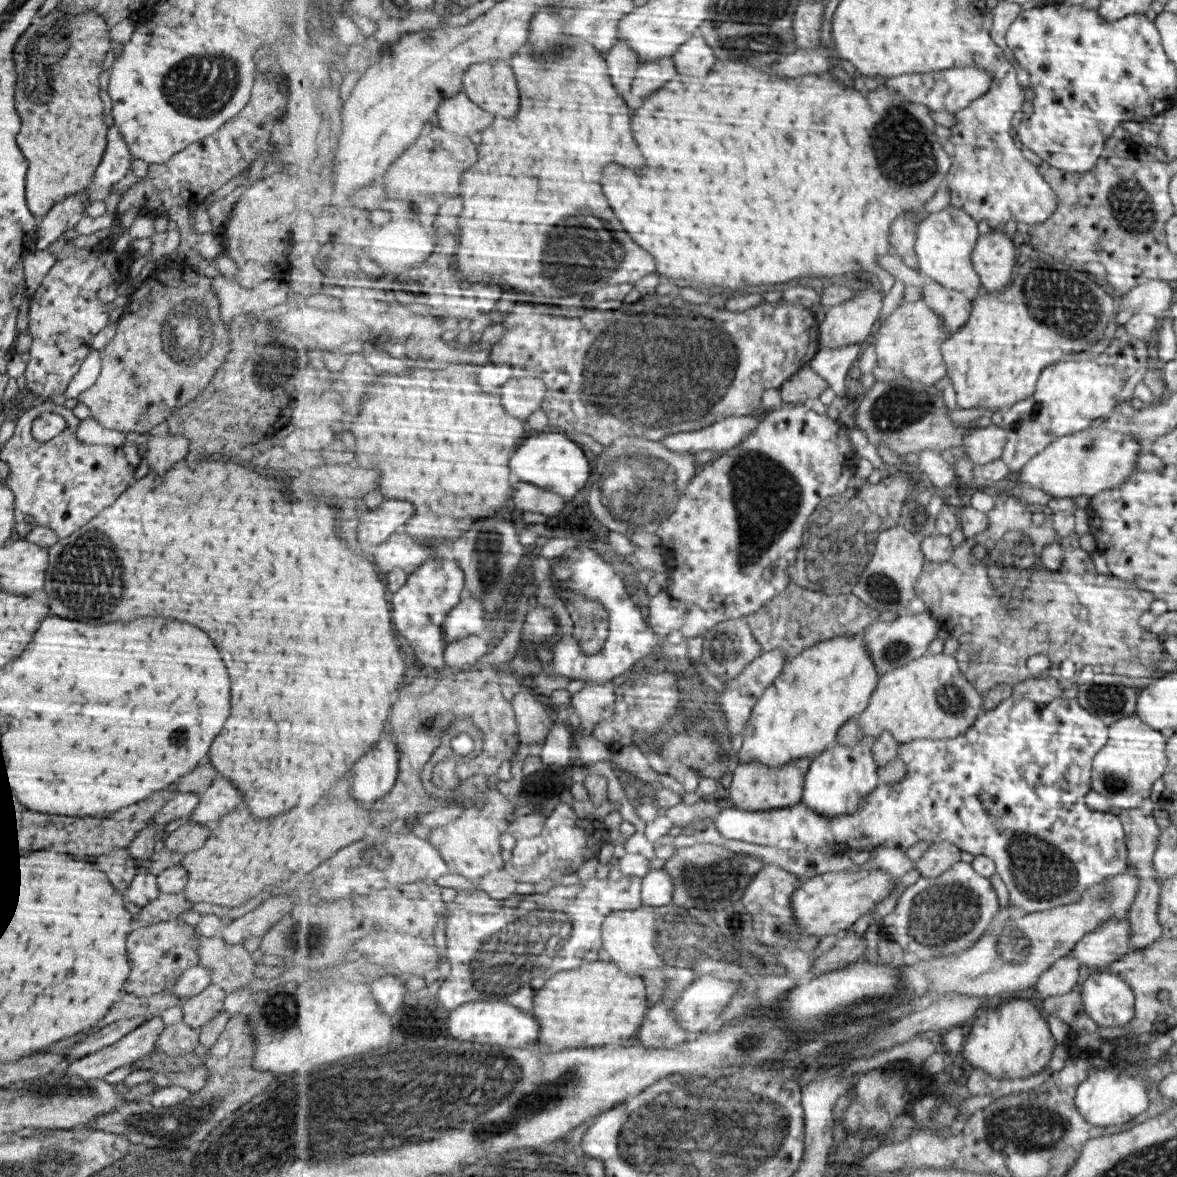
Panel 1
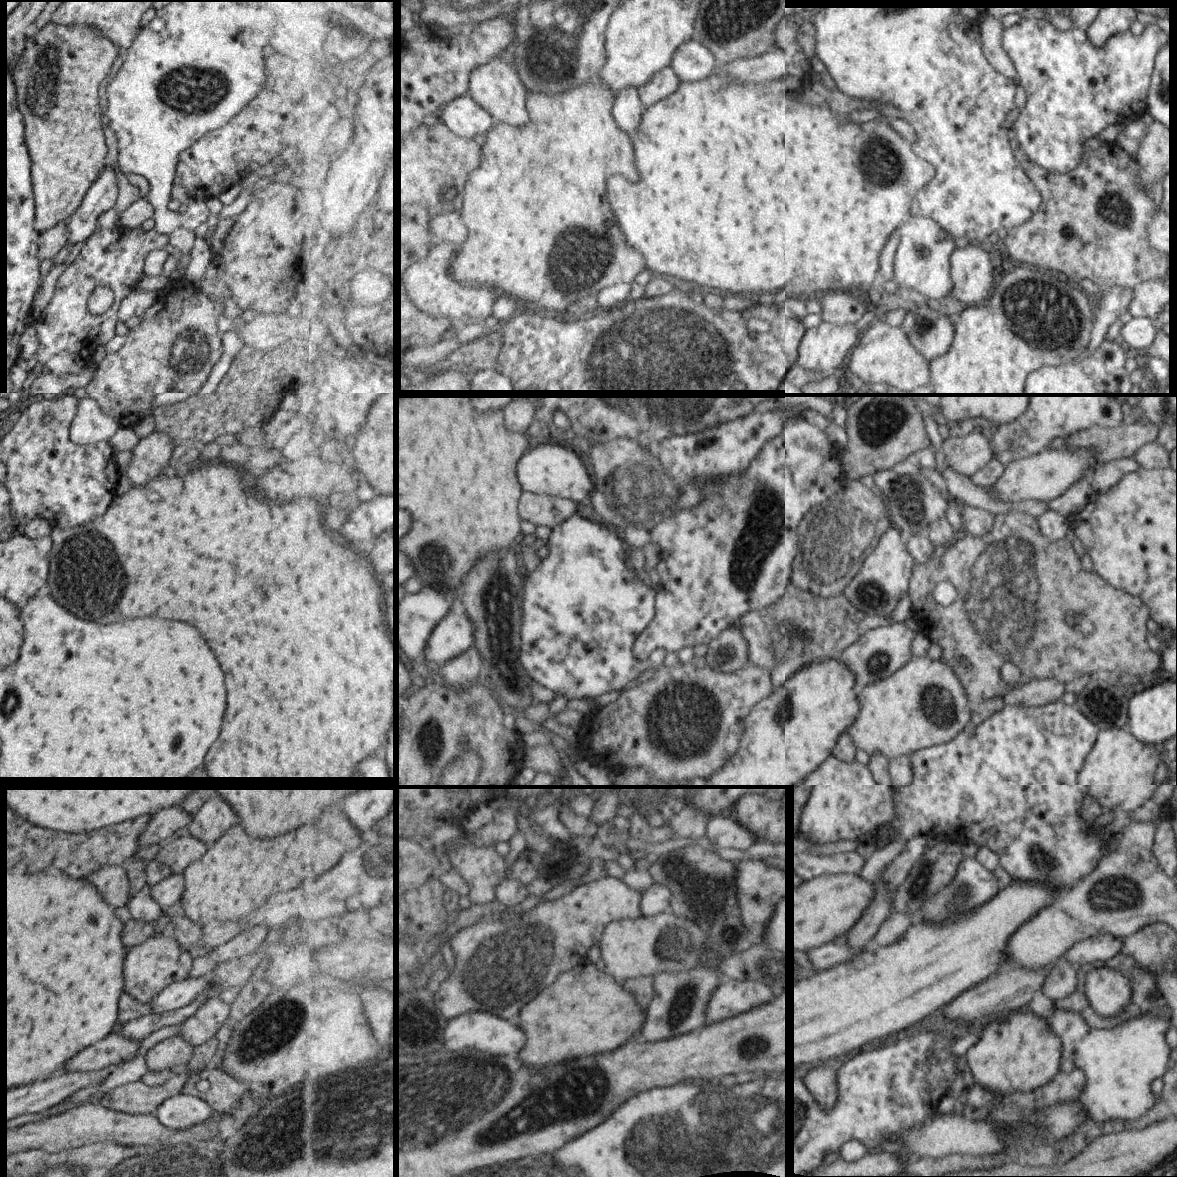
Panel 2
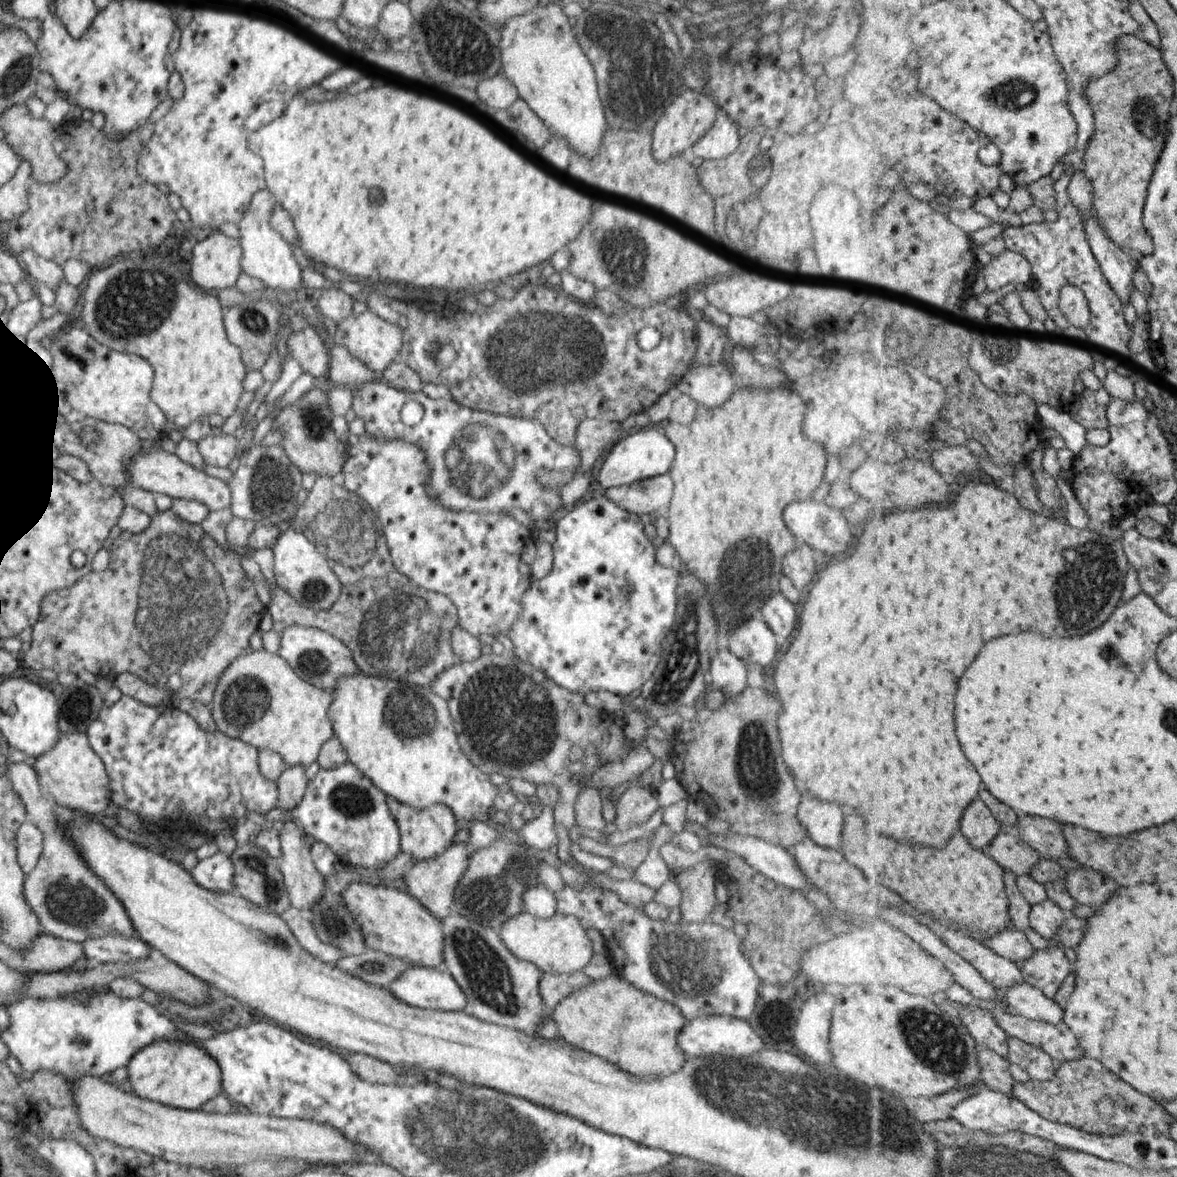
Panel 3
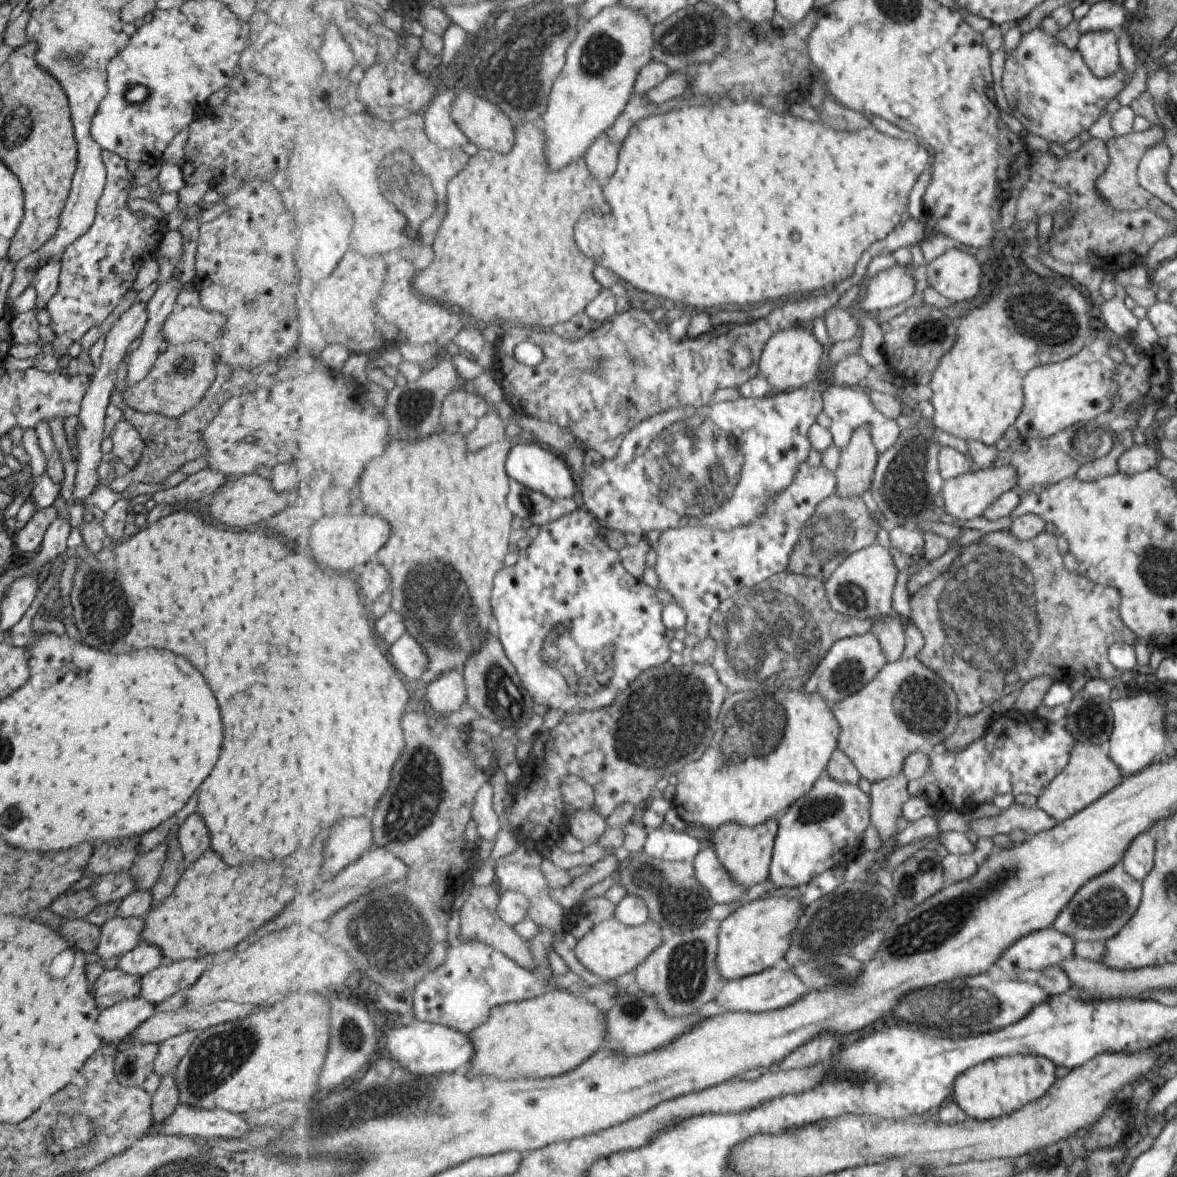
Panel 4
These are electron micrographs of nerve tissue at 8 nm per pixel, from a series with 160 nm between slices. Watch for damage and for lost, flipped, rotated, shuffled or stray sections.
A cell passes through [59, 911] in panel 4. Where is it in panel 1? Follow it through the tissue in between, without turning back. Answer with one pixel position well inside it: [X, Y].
[120, 867]

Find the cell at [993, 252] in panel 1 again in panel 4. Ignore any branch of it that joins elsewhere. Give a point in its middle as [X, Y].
[954, 274]

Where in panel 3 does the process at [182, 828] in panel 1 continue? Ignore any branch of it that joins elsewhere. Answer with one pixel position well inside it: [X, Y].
[1010, 852]

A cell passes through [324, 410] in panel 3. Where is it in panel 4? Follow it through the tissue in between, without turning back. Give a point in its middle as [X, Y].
[855, 472]

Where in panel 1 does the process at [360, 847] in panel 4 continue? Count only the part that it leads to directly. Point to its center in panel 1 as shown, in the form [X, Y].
[375, 776]

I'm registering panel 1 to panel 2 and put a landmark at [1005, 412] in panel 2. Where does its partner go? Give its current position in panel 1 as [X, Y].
[1007, 408]

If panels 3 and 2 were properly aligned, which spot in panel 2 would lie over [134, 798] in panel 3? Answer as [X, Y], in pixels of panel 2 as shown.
[1052, 797]

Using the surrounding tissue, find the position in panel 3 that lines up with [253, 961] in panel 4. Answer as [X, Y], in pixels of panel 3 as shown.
[924, 959]

